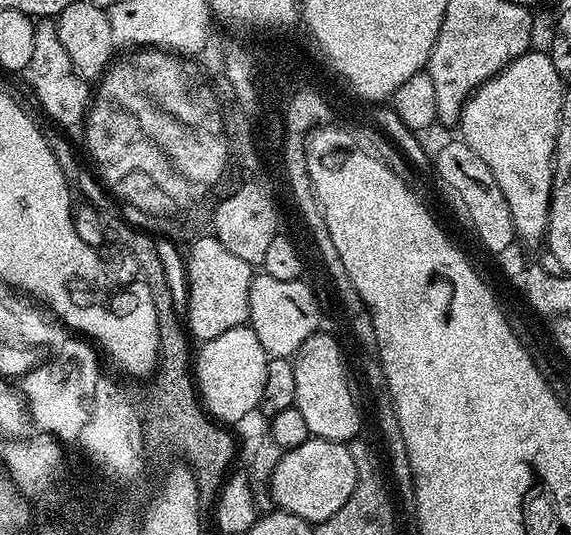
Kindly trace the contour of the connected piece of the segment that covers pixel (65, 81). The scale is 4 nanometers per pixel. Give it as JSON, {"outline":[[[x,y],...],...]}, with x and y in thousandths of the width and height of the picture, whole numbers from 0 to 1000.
{"outline":[[[72,34],[61,45],[61,86],[54,92],[54,116],[40,136],[42,148],[51,148],[51,157],[58,163],[58,172],[65,178],[65,187],[72,193],[72,202],[100,232],[121,239],[126,232],[140,234],[152,204],[159,193],[159,164],[142,140],[128,127],[124,108],[117,108],[117,93],[110,88],[110,79],[103,79],[100,47],[91,36]]]}

